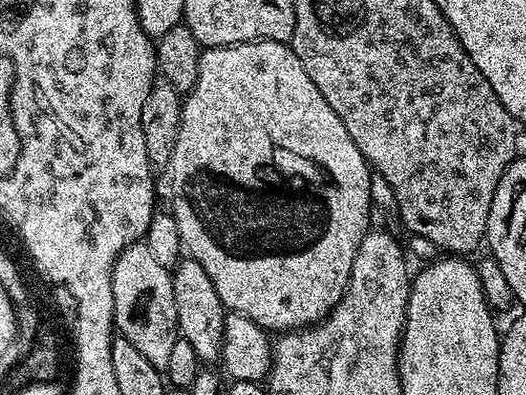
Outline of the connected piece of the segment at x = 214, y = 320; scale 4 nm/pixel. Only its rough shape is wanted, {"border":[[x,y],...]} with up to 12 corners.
{"border":[[172,270],[179,335],[199,363],[221,359],[227,309],[208,272]]}

